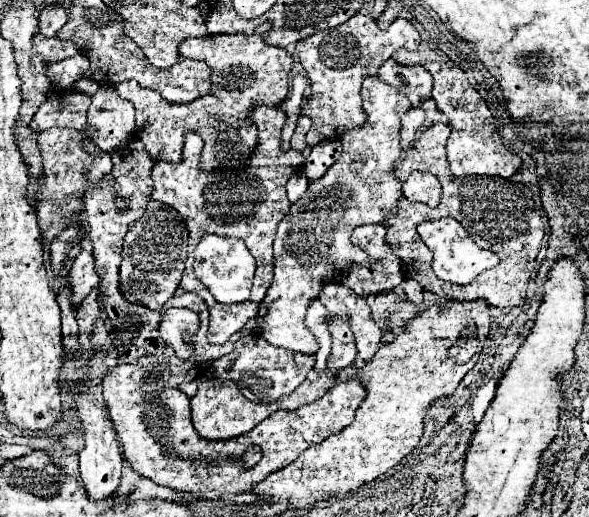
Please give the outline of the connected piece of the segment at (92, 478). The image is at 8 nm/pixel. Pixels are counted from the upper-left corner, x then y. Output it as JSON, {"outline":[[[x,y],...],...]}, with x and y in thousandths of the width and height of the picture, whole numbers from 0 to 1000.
{"outline":[[[126,747],[122,750],[126,781],[129,781],[129,801],[139,820],[143,836],[143,870],[136,874],[136,921],[143,932],[143,944],[153,963],[180,963],[197,952],[204,936],[204,909],[207,909],[207,878],[200,870],[197,855],[197,836],[194,832],[177,832],[177,820],[190,820],[187,805],[180,805],[180,789],[163,774],[160,762],[149,754],[149,747]]]}

